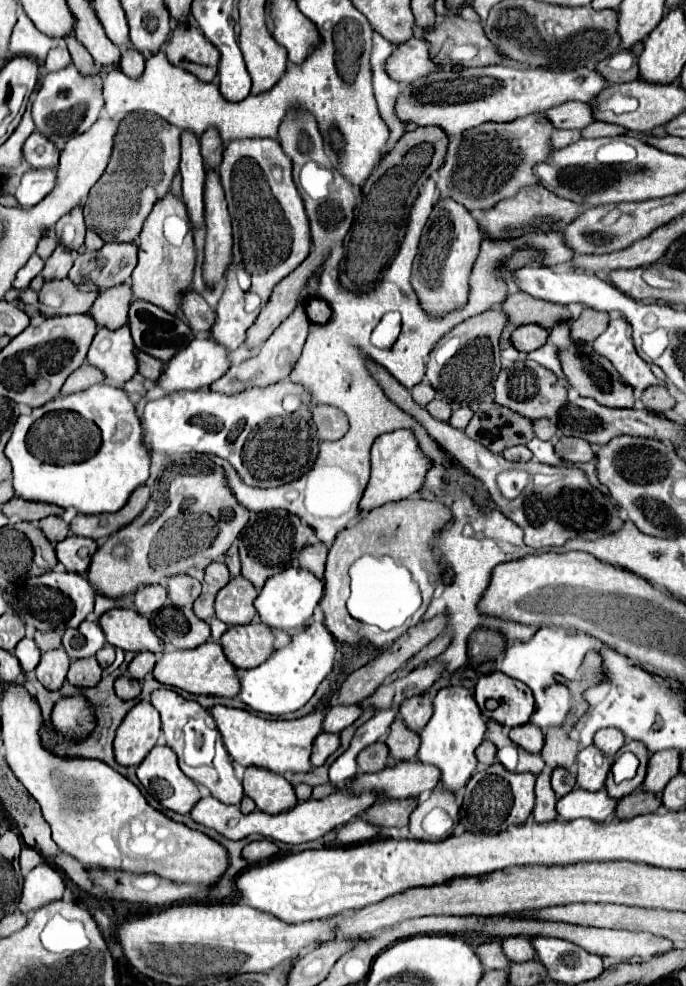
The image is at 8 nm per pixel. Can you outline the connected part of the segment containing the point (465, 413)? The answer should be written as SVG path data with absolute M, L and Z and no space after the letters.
M458 408L458 410L452 412L452 418L448 420L448 424L458 428L458 430L464 430L468 426L470 418L472 418L472 410L470 408Z

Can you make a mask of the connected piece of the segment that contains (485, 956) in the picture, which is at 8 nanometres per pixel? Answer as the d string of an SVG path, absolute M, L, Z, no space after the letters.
M498 940L494 942L484 942L476 948L476 954L480 956L482 964L486 970L498 970L498 968L508 968L510 960L504 956L502 946Z

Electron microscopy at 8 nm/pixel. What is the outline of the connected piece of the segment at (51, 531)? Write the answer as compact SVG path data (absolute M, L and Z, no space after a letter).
M48 516L48 518L44 518L44 520L40 522L40 528L42 528L42 532L48 536L48 540L50 540L52 544L58 544L60 540L64 540L64 538L70 534L70 526L68 526L62 518L58 518L58 516Z

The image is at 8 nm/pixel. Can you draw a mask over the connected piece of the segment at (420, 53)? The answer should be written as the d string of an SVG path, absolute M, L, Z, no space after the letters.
M410 38L398 44L392 56L384 64L386 74L396 82L412 82L428 72L436 70L436 64L428 60L428 44L422 38Z

